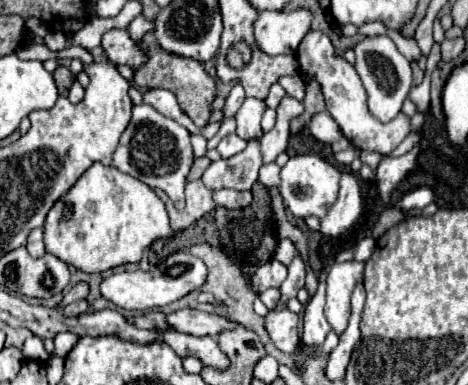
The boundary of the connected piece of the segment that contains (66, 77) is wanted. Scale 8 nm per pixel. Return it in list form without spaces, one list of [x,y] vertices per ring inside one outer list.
[[[66,66],[56,68],[56,72],[54,72],[54,80],[56,80],[56,86],[58,86],[60,96],[68,96],[68,88],[72,86],[74,78],[76,78],[76,76],[70,72],[70,68],[66,68]]]

